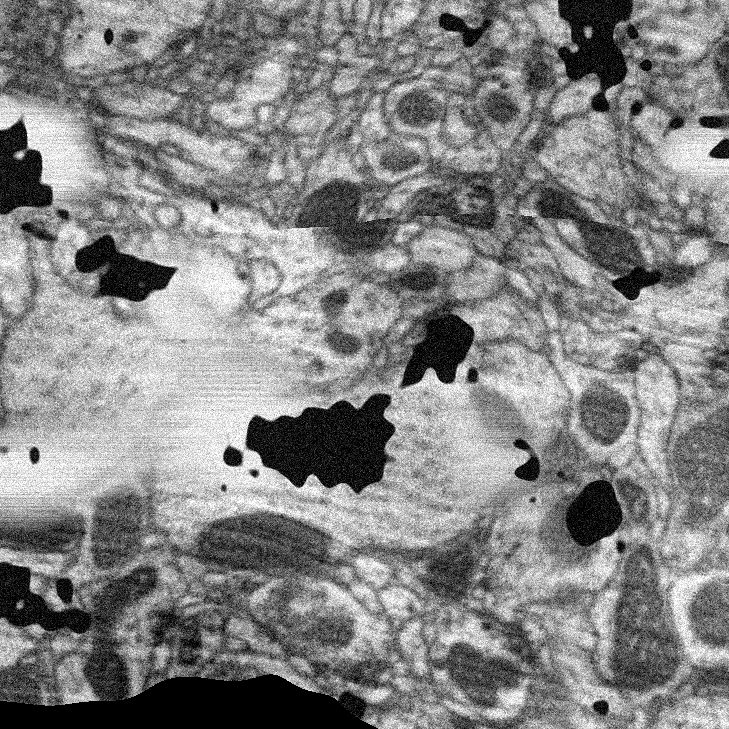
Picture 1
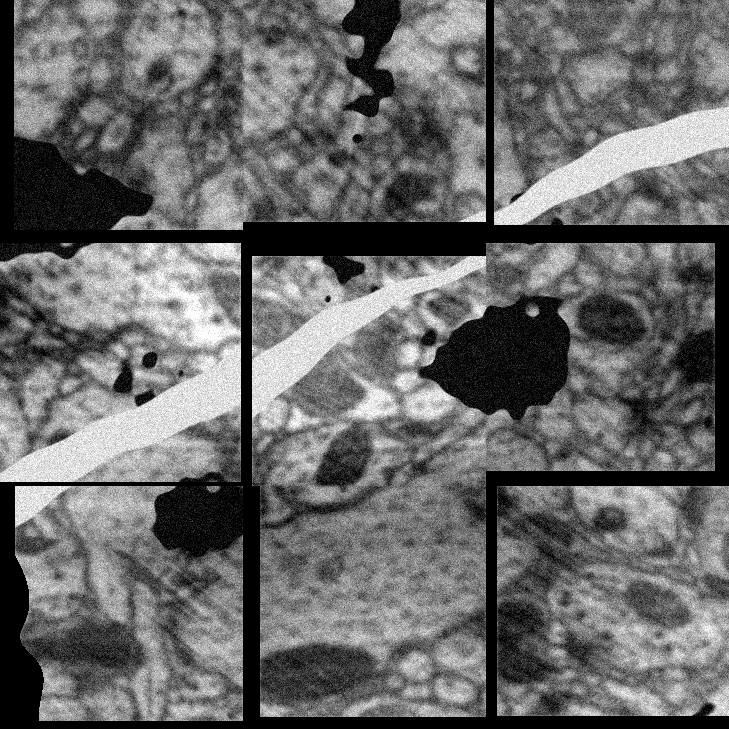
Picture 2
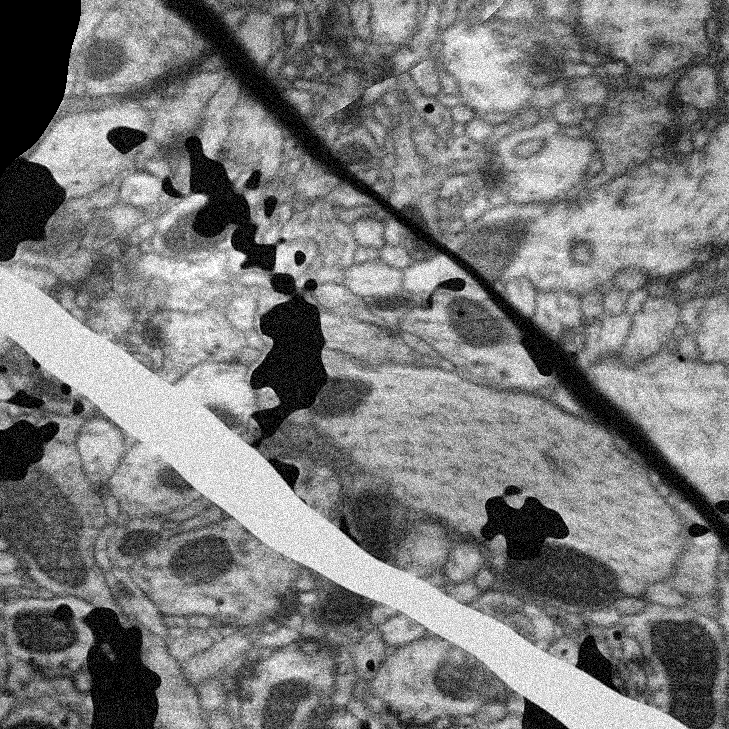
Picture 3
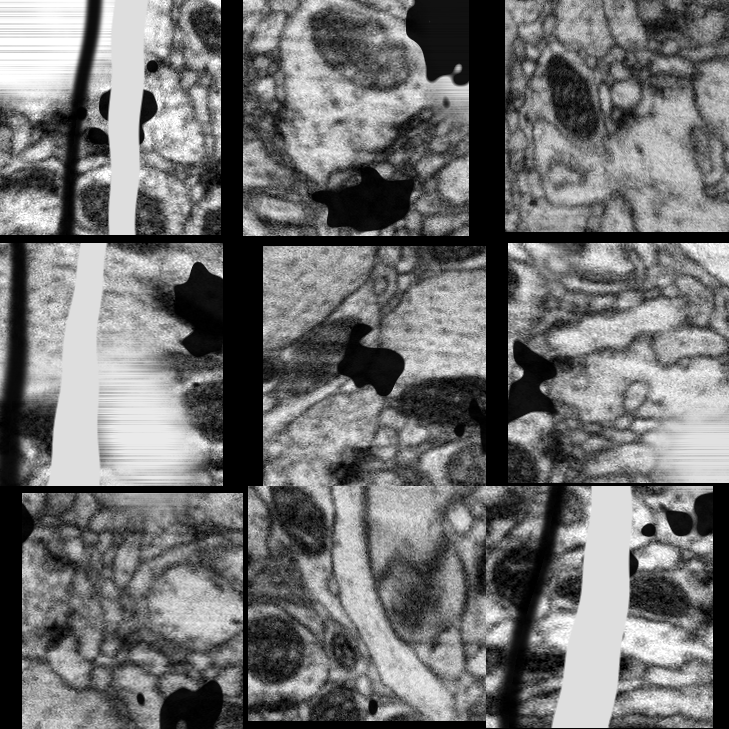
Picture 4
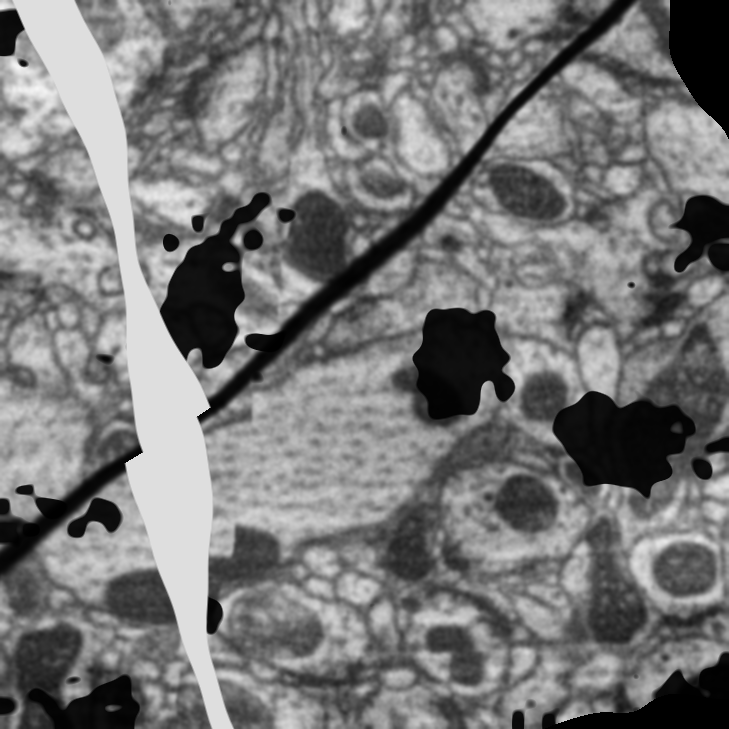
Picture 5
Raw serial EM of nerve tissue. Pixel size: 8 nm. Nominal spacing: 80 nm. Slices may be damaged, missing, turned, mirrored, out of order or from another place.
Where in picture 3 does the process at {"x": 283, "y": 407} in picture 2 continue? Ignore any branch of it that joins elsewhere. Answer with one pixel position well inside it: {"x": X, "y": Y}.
{"x": 519, "y": 298}

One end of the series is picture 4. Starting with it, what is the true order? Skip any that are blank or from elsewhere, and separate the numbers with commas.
4, 1, 5, 3, 2

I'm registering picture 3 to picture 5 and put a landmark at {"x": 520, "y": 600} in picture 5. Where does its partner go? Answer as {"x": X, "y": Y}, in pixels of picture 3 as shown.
{"x": 219, "y": 653}

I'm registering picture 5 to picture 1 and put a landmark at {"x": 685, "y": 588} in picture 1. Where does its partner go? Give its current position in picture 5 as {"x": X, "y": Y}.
{"x": 647, "y": 551}

